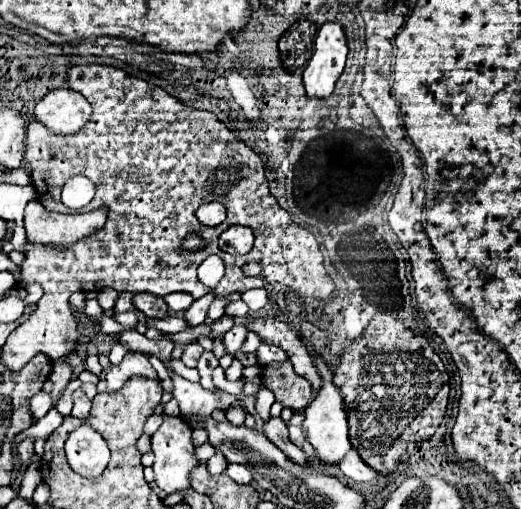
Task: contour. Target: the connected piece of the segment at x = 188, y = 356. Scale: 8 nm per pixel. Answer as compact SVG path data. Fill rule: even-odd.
M189 343L189 345L185 345L185 351L183 351L181 361L183 361L187 367L195 367L197 359L201 357L201 353L203 353L202 347L199 347L197 343ZM195 349L197 349L197 351L195 351ZM193 351L195 351L195 353L193 353Z

